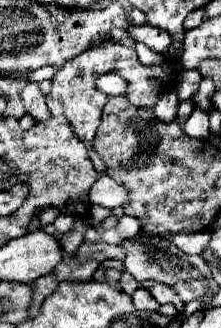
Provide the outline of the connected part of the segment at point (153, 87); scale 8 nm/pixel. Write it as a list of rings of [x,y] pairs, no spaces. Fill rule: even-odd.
[[[107,40],[107,42],[103,42],[103,44],[95,46],[95,48],[83,50],[79,56],[71,58],[55,74],[53,84],[51,84],[51,92],[45,98],[47,108],[51,110],[53,116],[57,116],[57,114],[67,116],[67,120],[71,122],[71,126],[73,126],[75,134],[79,136],[79,140],[85,140],[85,142],[93,140],[95,130],[99,126],[103,104],[107,100],[105,94],[97,92],[93,82],[95,82],[97,76],[113,72],[113,70],[117,70],[127,80],[129,88],[127,88],[125,96],[135,106],[155,106],[159,96],[161,96],[161,92],[173,84],[173,80],[159,66],[143,66],[139,62],[135,50],[129,48],[127,44],[121,44],[121,42],[115,42],[115,40]]]

